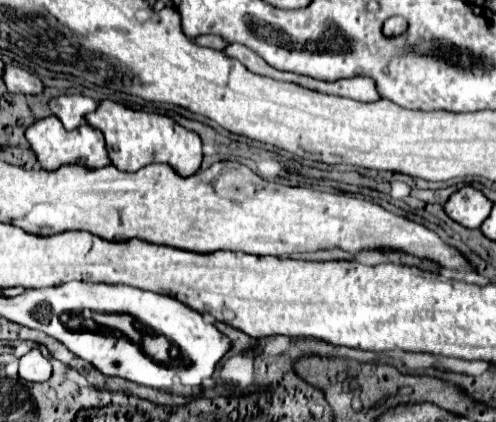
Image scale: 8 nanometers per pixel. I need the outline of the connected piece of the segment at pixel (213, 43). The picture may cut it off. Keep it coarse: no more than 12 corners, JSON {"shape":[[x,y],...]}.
{"shape":[[200,36],[196,44],[222,50],[228,42],[220,36]]}

